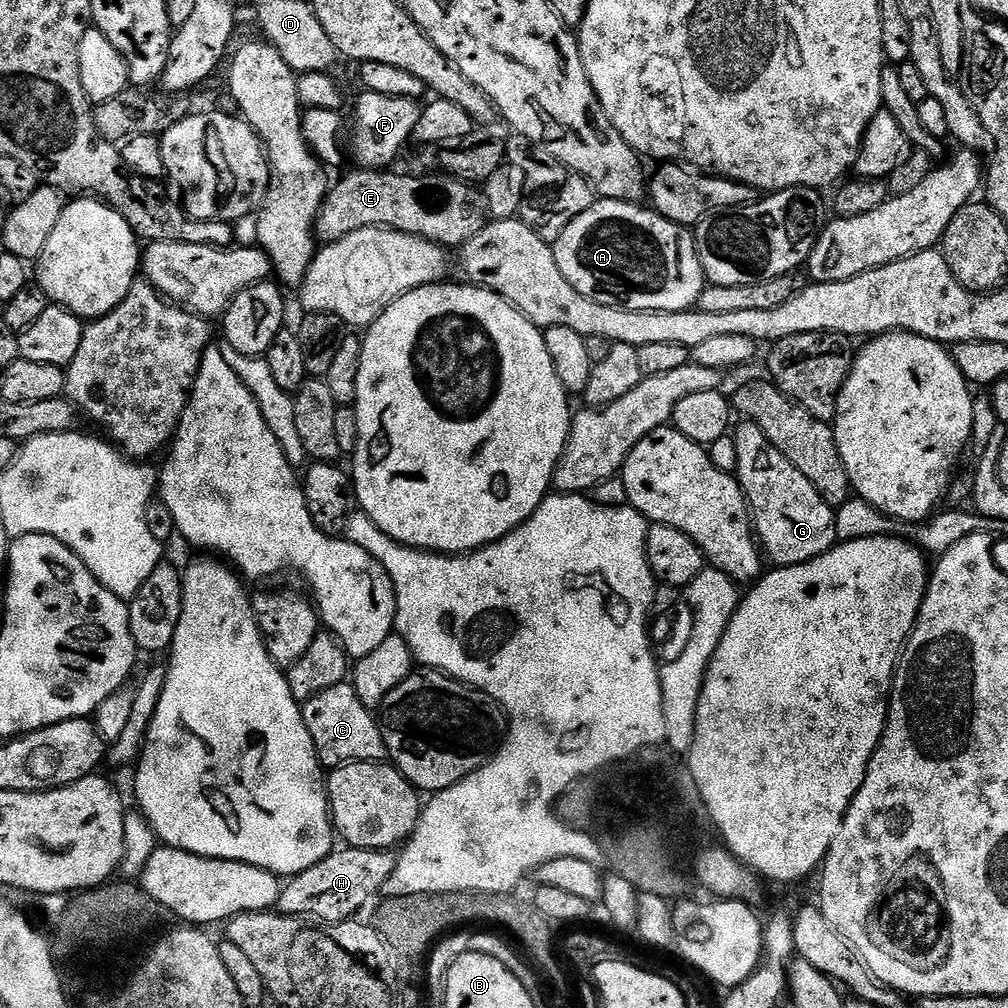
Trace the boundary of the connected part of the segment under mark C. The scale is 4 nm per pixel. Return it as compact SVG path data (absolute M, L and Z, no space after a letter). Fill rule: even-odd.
M351 683L330 686L330 690L322 690L322 694L311 696L309 700L303 701L302 711L306 730L310 730L310 738L316 747L316 756L325 769L339 768L340 765L349 762L380 762L385 759L384 739L380 733L377 717L373 709L362 704Z

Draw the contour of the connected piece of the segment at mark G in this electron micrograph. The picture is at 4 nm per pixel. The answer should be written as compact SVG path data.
M744 418L735 425L734 446L738 446L738 466L734 475L748 502L763 555L767 559L769 556L773 565L789 568L810 562L831 550L838 540L836 514L833 505L825 502L810 478L795 468L782 450L772 445L753 420Z

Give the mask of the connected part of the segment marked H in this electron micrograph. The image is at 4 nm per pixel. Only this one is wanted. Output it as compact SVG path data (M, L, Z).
M344 846L341 849L341 852L340 849L333 850L322 862L310 866L310 870L302 870L281 887L278 901L279 915L303 916L326 924L343 924L351 921L355 917L352 915L362 911L376 895L379 897L383 893L384 883L396 869L397 853L392 850L353 848L351 846Z

